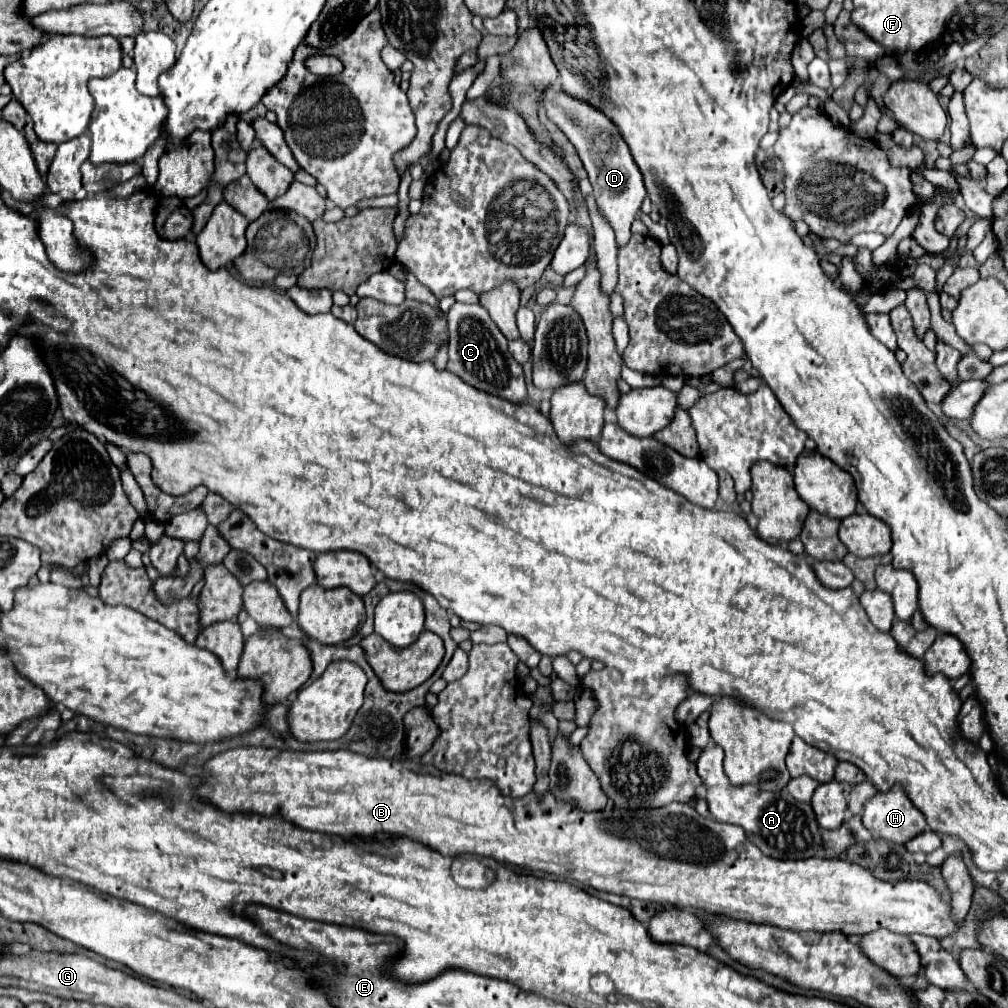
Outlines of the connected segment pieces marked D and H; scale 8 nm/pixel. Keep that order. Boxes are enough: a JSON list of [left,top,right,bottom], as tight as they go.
[[543,89,645,247],[863,787,927,843]]

